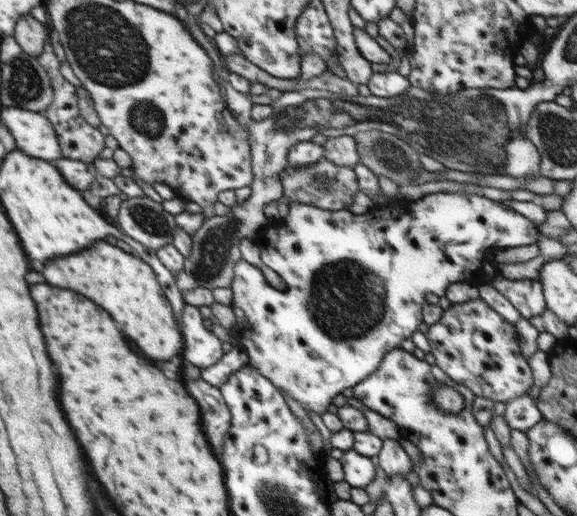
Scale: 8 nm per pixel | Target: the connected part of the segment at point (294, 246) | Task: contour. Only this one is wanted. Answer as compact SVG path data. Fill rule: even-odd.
M446 192L428 194L410 202L410 212L408 212L408 206L402 206L402 208L398 208L398 214L392 214L392 216L386 216L386 218L382 218L382 216L380 218L368 218L368 214L352 214L349 209L327 211L300 201L288 201L288 203L289 213L283 219L284 226L274 230L276 238L274 238L274 234L270 236L270 230L268 230L268 238L266 237L266 231L264 231L264 235L258 242L258 246L262 250L262 262L282 277L282 280L286 283L286 289L276 289L268 283L262 270L251 266L246 260L240 259L234 269L234 278L231 284L233 299L230 304L238 319L230 331L231 334L236 335L234 340L237 341L237 346L241 347L247 354L248 364L256 368L264 378L273 382L273 385L278 390L282 390L286 396L294 398L296 402L302 405L304 410L312 410L312 412L320 415L328 410L328 405L333 404L332 399L335 396L341 394L346 388L354 388L359 382L370 376L380 366L389 350L399 348L399 344L404 339L410 339L413 333L418 331L418 326L423 322L422 307L426 303L426 299L424 299L426 294L436 294L438 297L444 296L448 287L454 283L468 283L477 288L484 284L490 284L498 274L496 266L491 266L488 262L490 250L493 248L529 246L536 243L539 237L538 226L535 222L516 211L512 211L512 209L506 209L500 201L490 200L476 194L446 194Z

